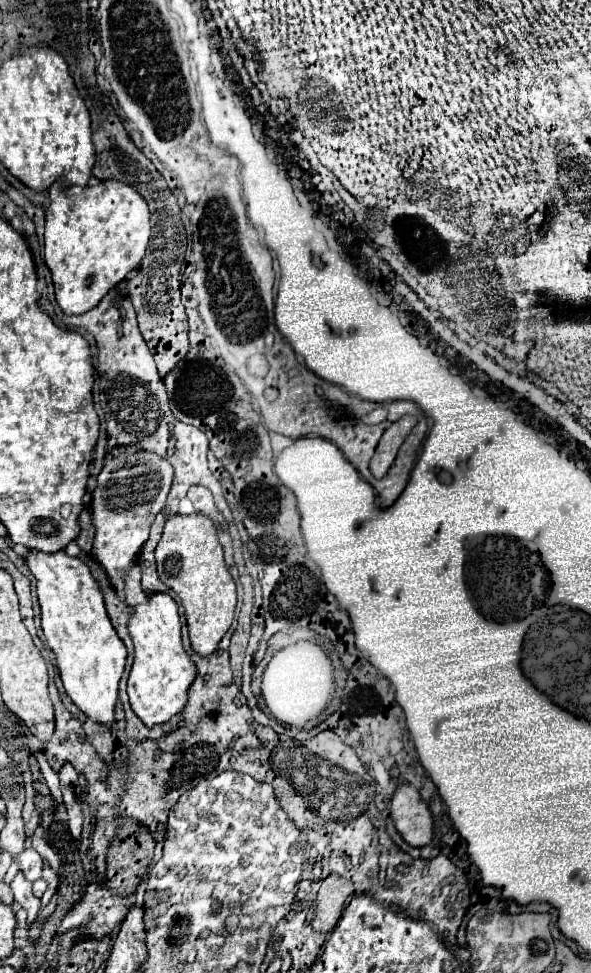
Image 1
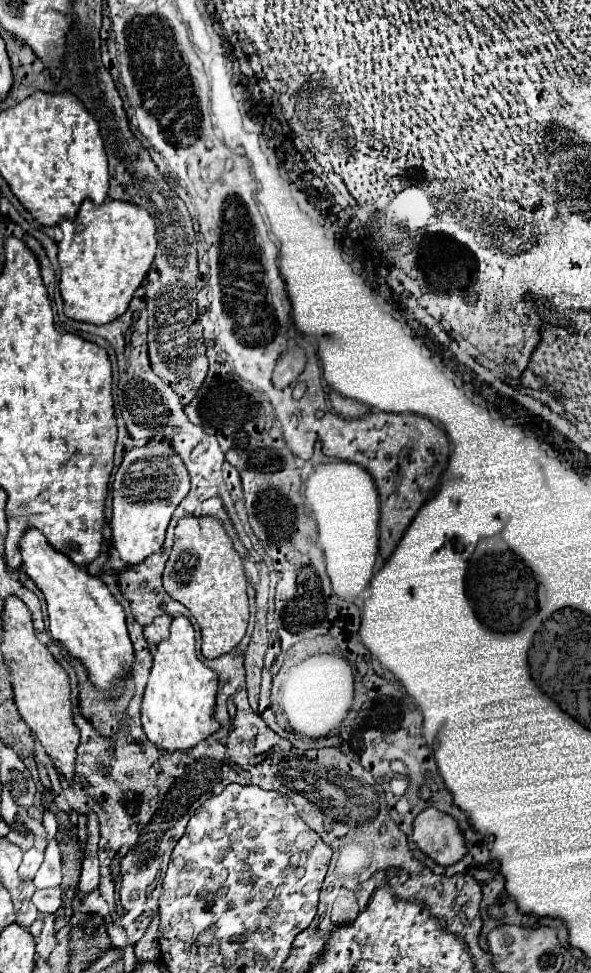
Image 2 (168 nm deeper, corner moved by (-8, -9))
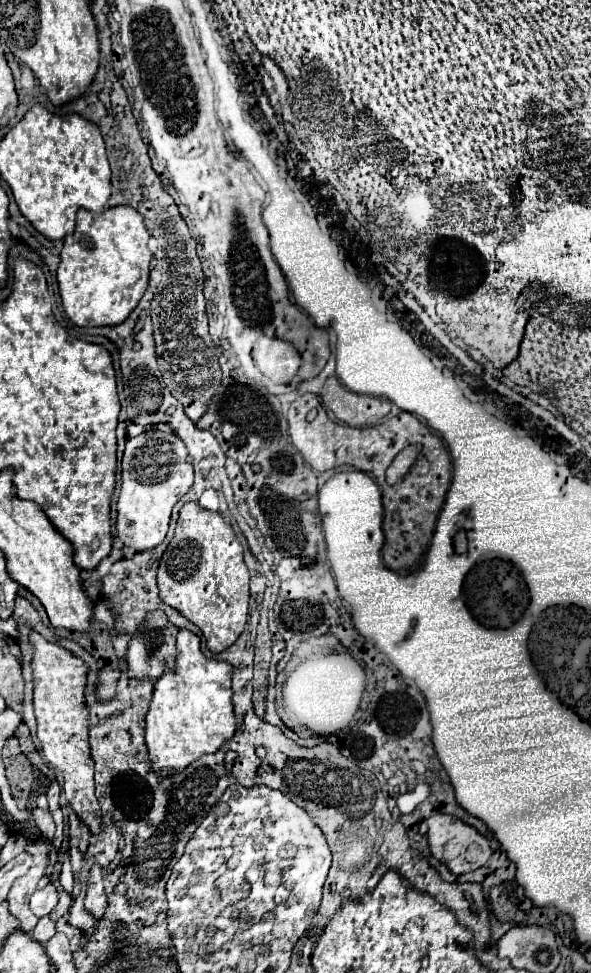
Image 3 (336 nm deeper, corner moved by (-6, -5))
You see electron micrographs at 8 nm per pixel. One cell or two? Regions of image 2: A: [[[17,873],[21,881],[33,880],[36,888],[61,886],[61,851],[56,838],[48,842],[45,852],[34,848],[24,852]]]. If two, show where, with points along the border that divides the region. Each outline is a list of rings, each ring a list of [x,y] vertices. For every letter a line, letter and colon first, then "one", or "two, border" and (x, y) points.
A: two, border (44, 852), (42, 861), (33, 879)

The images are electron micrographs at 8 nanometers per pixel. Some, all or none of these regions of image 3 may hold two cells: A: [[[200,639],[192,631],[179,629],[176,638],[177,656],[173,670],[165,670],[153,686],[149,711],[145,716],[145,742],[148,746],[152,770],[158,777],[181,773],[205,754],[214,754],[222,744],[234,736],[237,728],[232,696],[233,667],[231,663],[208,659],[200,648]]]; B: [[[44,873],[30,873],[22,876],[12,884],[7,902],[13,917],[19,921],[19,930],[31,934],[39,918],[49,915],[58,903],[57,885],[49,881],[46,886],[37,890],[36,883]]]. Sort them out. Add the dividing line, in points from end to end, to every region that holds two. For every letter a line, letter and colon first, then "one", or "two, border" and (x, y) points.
A: one
B: two, border (36, 890), (29, 897), (28, 905), (39, 917)

